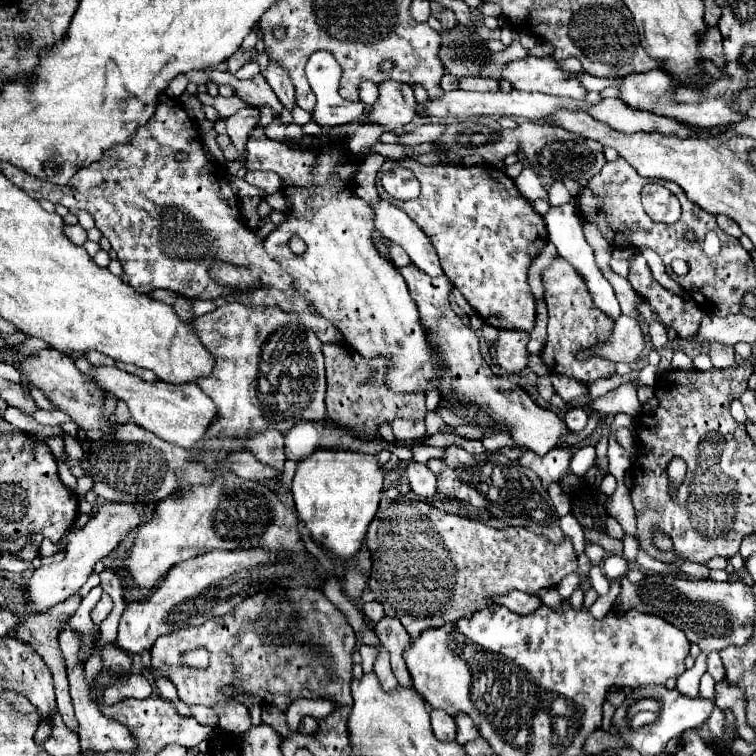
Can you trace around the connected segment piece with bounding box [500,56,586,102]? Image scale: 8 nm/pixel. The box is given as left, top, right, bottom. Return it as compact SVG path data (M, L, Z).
M528 56L508 62L504 64L500 78L508 80L514 90L566 96L578 102L582 102L586 96L586 90L580 86L576 76L560 70L554 58Z

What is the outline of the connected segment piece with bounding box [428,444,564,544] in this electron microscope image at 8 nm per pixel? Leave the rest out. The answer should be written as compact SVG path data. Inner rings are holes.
M452 444L444 448L442 460L432 460L428 466L438 478L438 492L444 496L464 500L476 508L486 508L506 526L522 526L534 530L536 534L546 536L552 544L560 544L564 540L564 532L560 530L558 522L560 518L546 488L530 468L520 466L516 460L510 460L500 452L470 454L464 448Z

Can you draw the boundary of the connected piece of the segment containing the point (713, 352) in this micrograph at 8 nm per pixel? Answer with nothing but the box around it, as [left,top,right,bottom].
[710,344,736,368]

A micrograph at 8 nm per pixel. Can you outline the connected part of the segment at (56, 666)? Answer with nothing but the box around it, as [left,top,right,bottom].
[16,594,82,726]

